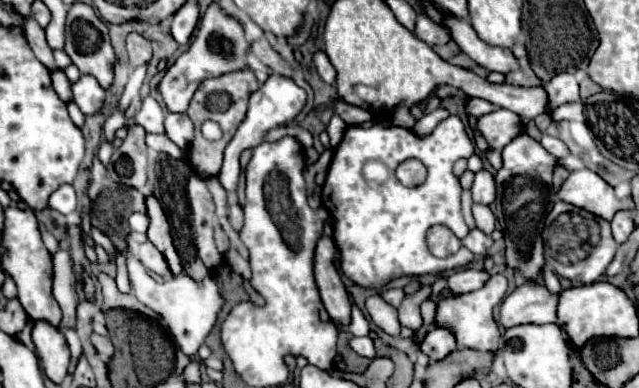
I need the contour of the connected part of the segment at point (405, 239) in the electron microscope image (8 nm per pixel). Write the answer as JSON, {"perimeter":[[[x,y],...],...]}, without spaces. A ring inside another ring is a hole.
{"perimeter":[[[449,116],[437,128],[433,134],[425,138],[417,138],[411,134],[411,130],[399,128],[399,126],[351,126],[345,130],[345,136],[341,144],[335,150],[335,156],[331,160],[331,166],[327,170],[327,180],[321,190],[323,206],[331,212],[335,218],[335,240],[341,250],[341,270],[349,280],[353,280],[359,286],[365,288],[377,288],[387,284],[391,278],[399,276],[441,276],[443,272],[465,268],[474,260],[473,252],[467,248],[459,248],[455,254],[447,258],[435,258],[427,248],[427,230],[433,224],[447,226],[451,232],[459,232],[459,240],[463,240],[469,232],[463,214],[461,214],[461,184],[457,176],[453,174],[453,164],[459,158],[469,158],[473,154],[475,146],[467,138],[463,122],[459,116]],[[405,158],[417,158],[427,166],[427,180],[421,186],[407,188],[395,178],[395,168]]]}

